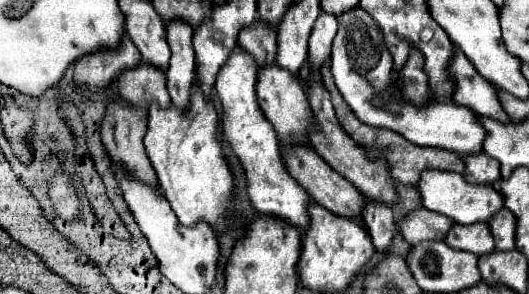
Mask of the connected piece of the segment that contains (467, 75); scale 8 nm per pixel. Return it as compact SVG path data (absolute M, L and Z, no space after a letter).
M457 49L457 57L453 57L453 77L457 77L457 93L453 93L453 101L457 105L465 105L473 109L473 113L501 123L509 121L507 113L501 109L495 87L477 73L461 49Z

